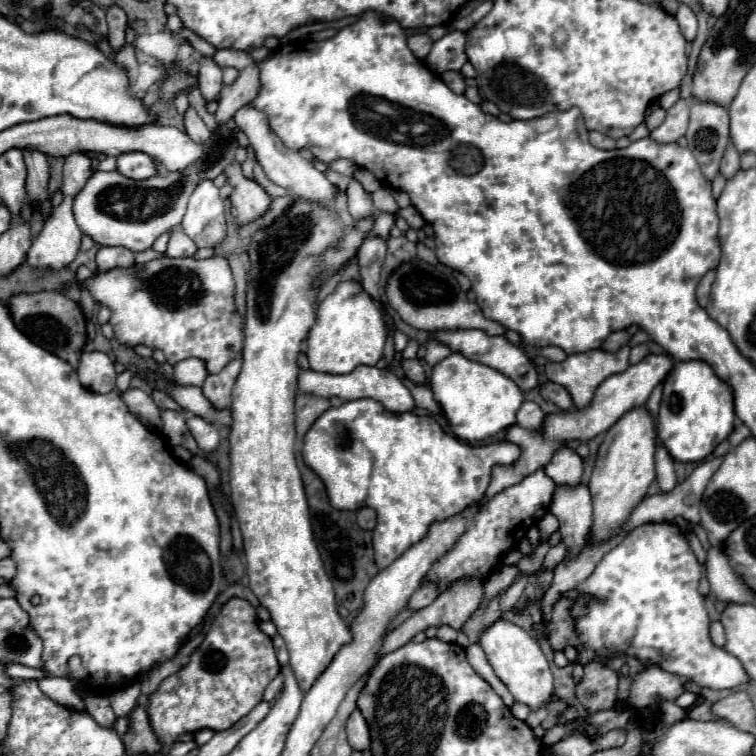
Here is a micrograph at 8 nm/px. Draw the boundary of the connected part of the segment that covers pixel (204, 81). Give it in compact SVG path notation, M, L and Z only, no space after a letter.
M201 57L199 59L199 89L201 89L201 95L211 101L211 99L217 99L217 95L221 93L223 89L223 83L221 83L221 67L215 63L213 57Z

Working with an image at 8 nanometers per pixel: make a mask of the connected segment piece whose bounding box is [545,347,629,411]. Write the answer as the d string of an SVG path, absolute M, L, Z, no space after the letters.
M623 347L619 353L599 353L599 349L593 349L593 351L587 351L587 353L569 355L567 361L563 361L563 363L547 363L545 365L545 375L549 377L549 381L563 385L571 393L573 403L575 403L575 409L581 411L581 409L585 409L585 407L591 405L597 387L607 377L617 375L617 373L623 373L629 367L627 357L629 357L629 347Z

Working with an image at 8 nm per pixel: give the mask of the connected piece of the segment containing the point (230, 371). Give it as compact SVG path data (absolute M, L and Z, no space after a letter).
M239 353L219 373L207 377L207 381L201 389L203 389L203 393L207 393L207 397L211 397L211 401L215 401L215 405L231 405L231 391L235 387L237 375L241 371L241 363L243 363L243 355Z

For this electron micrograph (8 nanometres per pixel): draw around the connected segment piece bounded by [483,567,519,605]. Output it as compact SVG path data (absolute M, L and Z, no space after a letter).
M499 567L485 583L485 591L483 591L483 605L487 605L493 597L497 597L499 593L503 593L507 587L513 585L513 579L519 575L519 567Z

